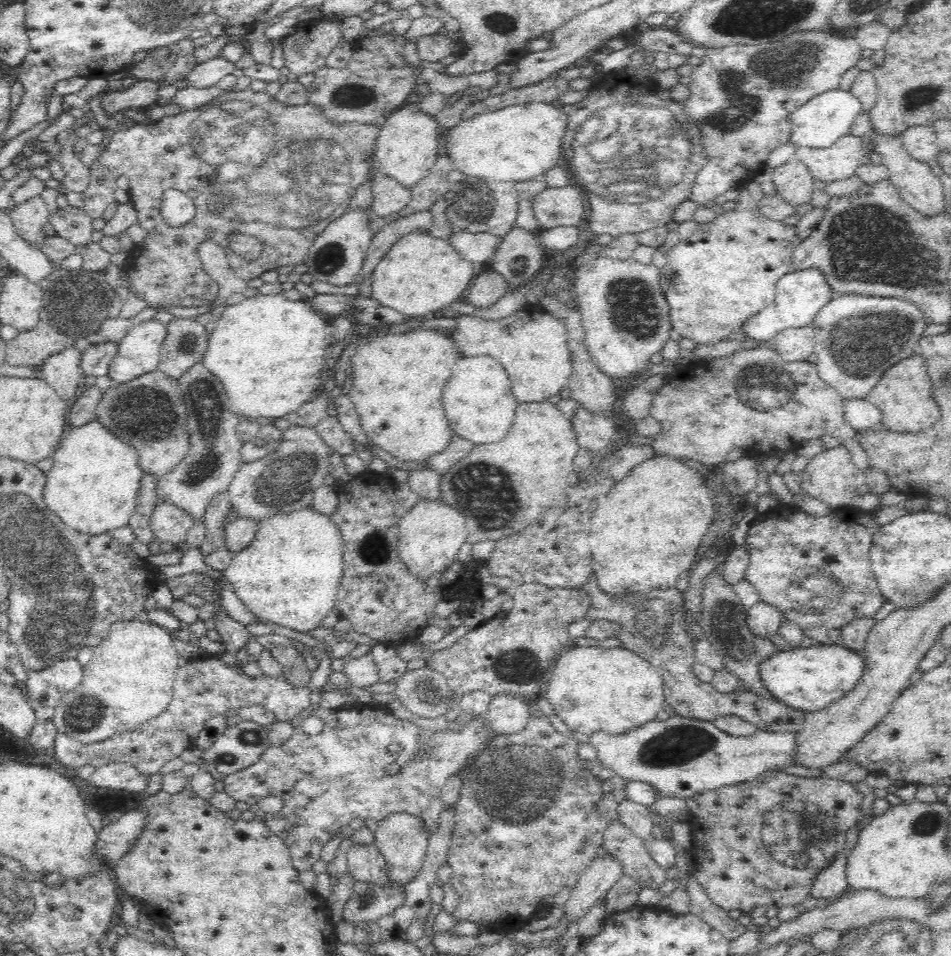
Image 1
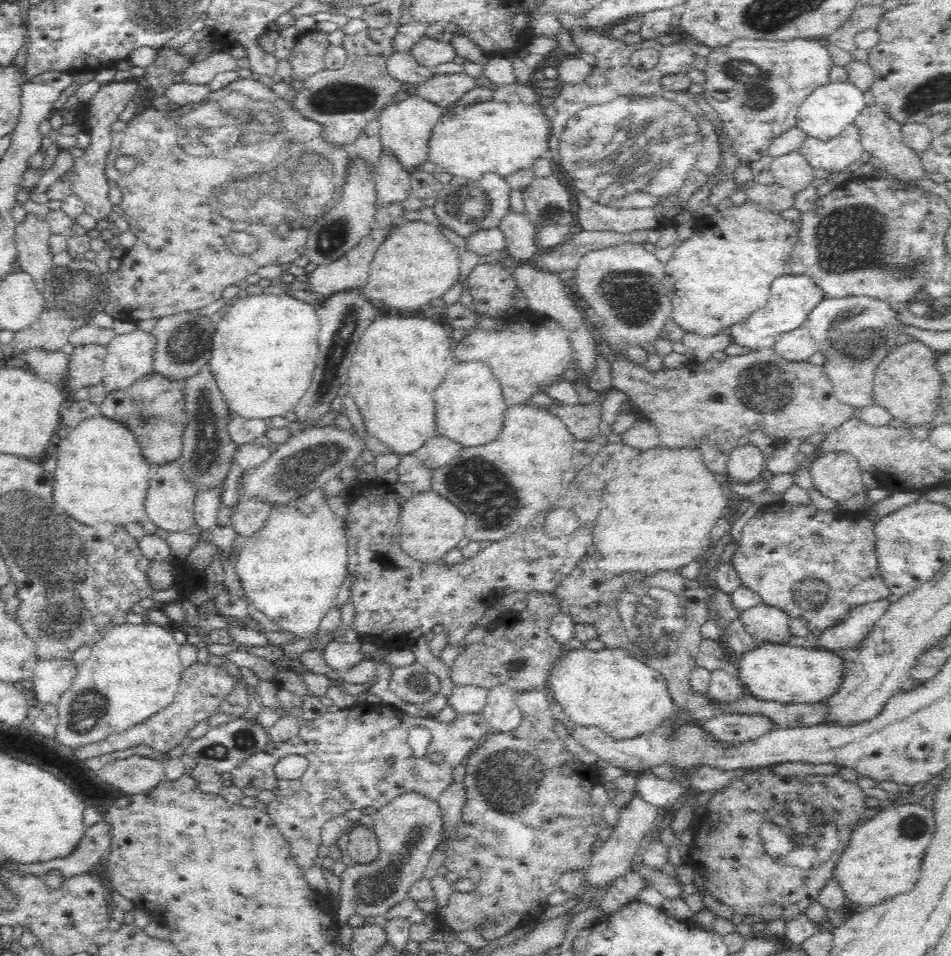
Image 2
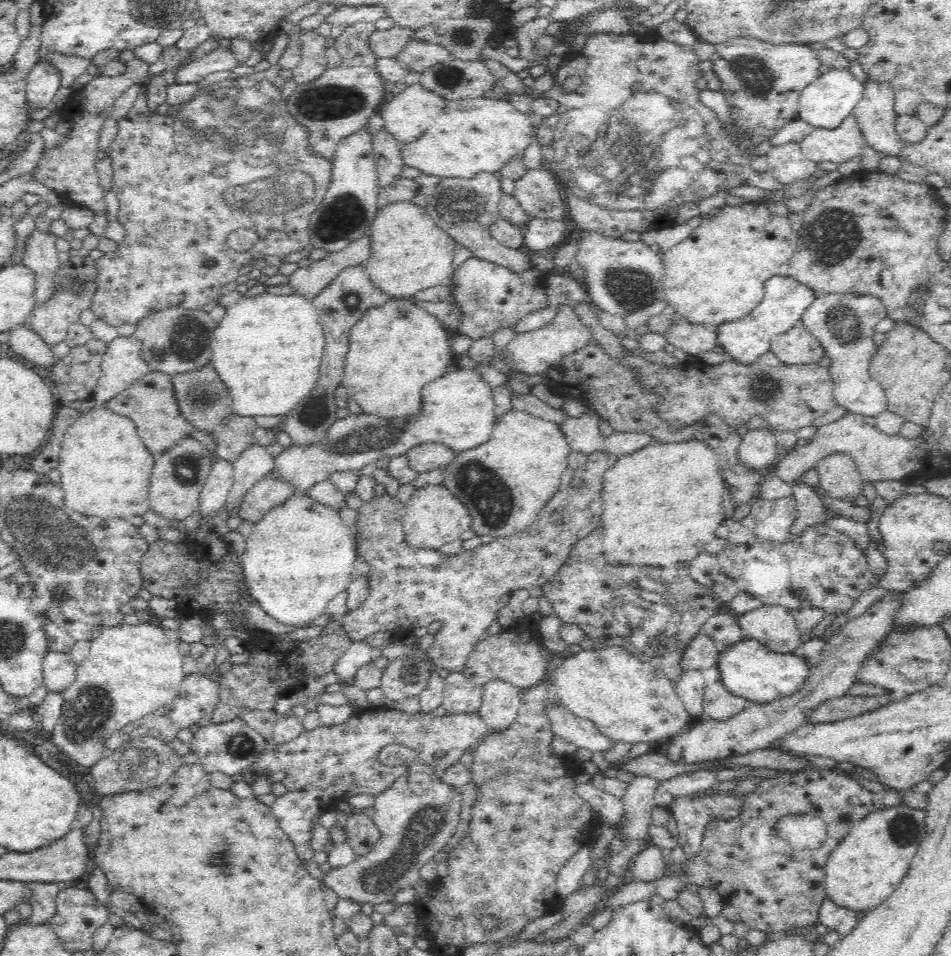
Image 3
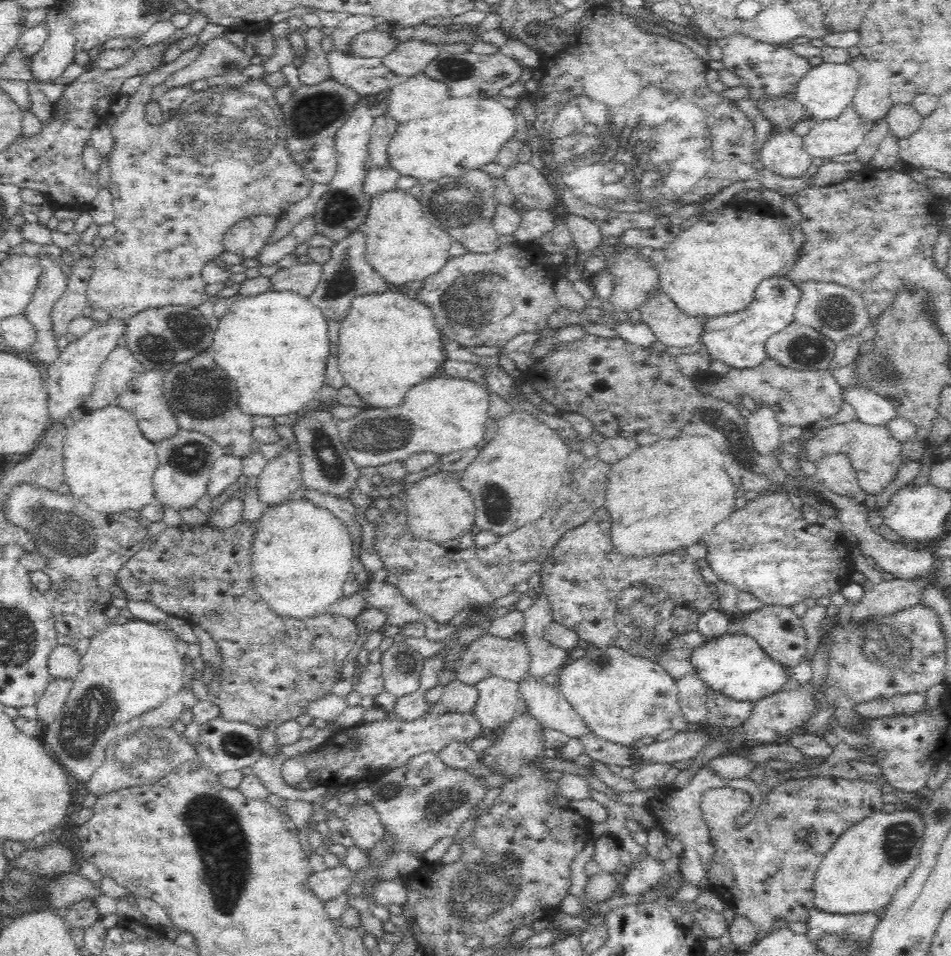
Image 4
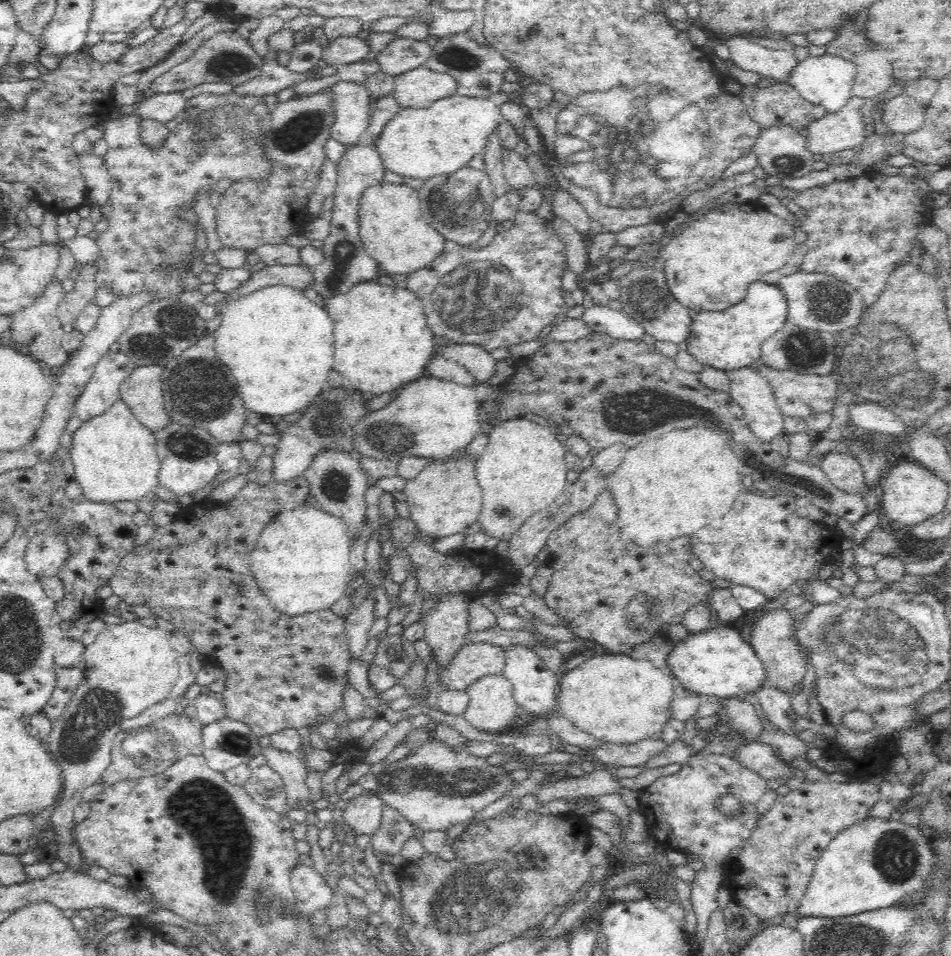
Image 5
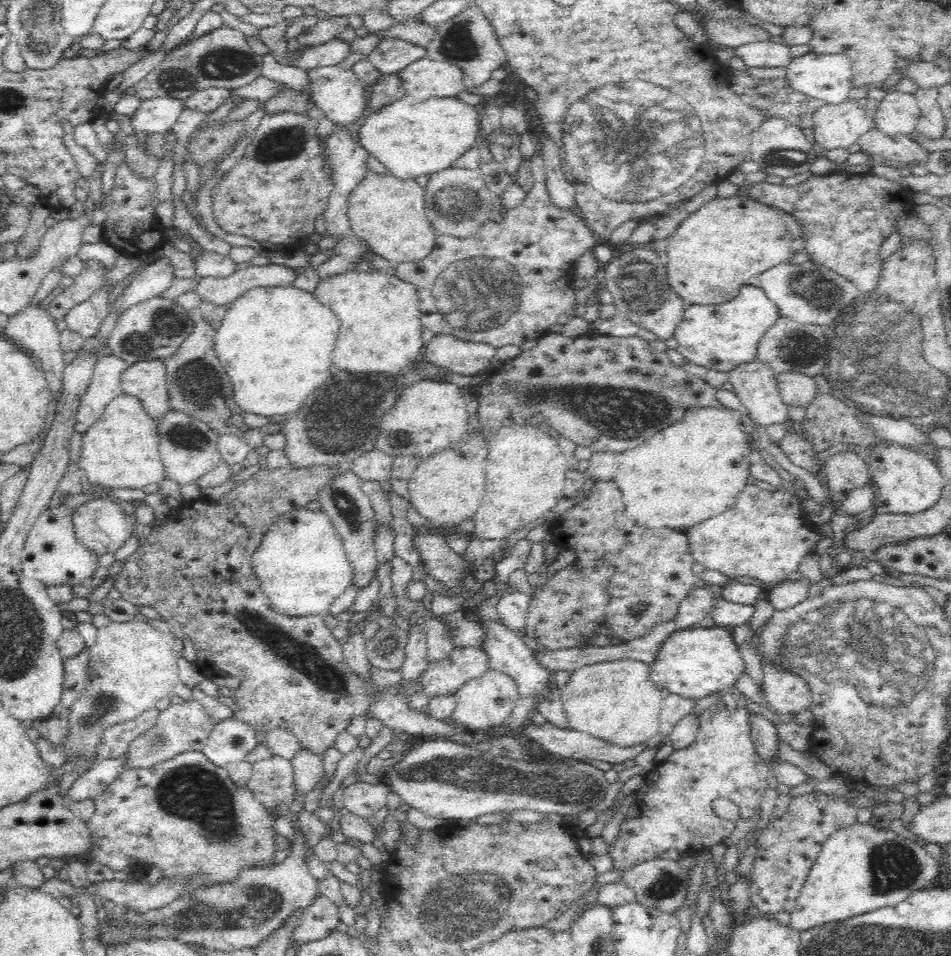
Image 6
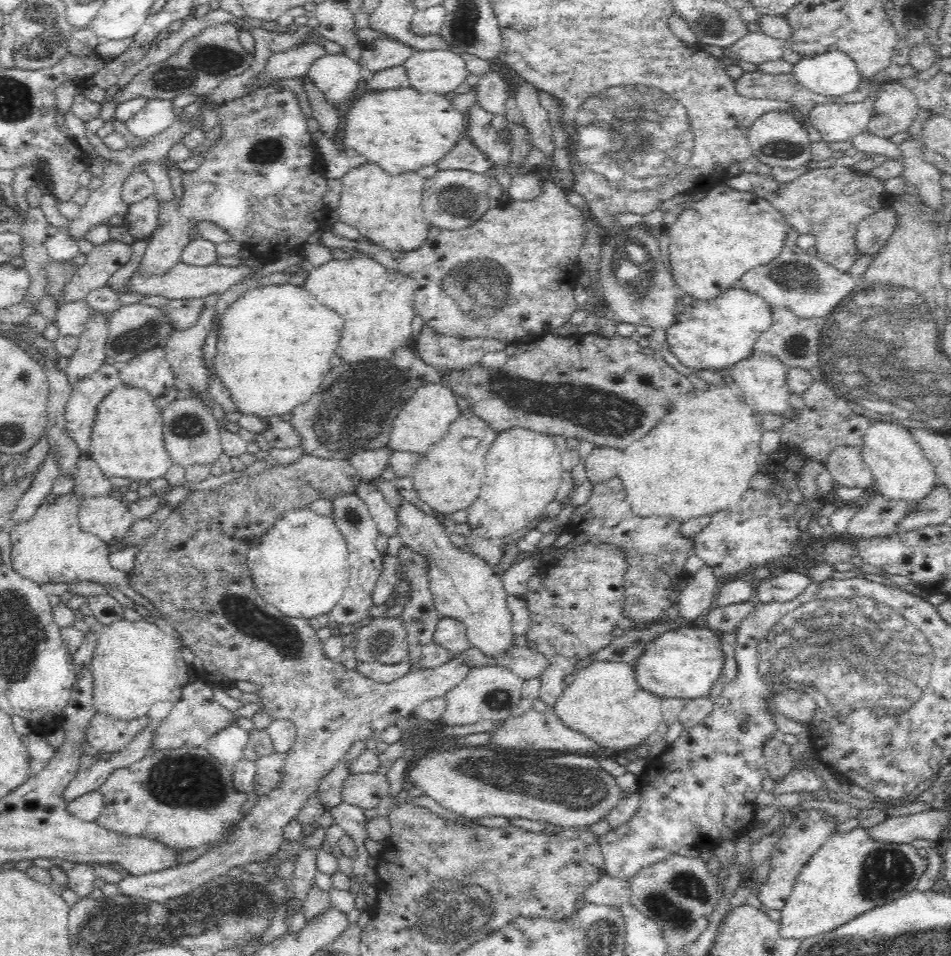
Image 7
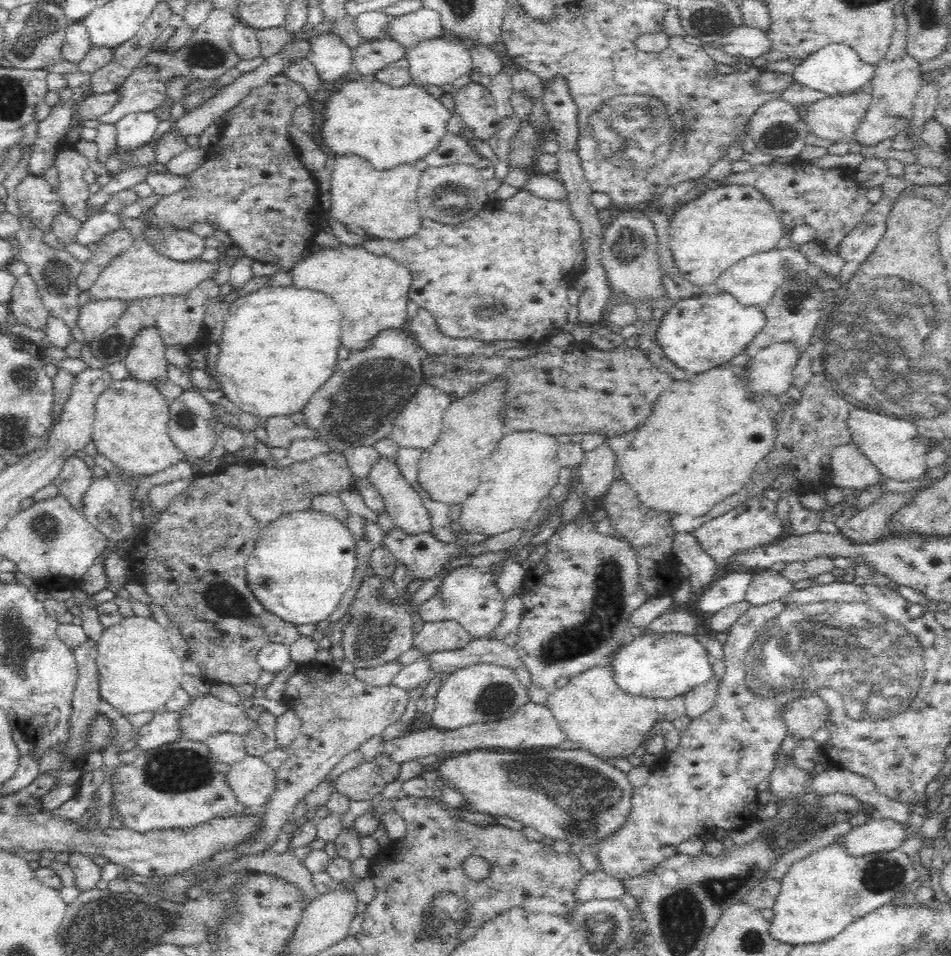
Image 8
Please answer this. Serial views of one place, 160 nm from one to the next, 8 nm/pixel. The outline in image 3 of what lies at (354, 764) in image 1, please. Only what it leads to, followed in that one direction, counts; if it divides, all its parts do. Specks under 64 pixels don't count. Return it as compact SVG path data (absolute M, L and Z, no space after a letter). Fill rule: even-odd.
M373 706L369 708L364 709L358 709L356 708L350 716L350 718L345 721L342 724L338 725L331 725L331 726L325 726L323 724L320 724L319 727L312 729L312 730L304 730L302 731L302 734L300 736L294 737L294 740L290 740L290 742L285 742L282 744L277 745L276 750L267 750L264 749L258 756L257 759L250 763L249 770L253 772L254 774L257 772L266 772L266 774L269 774L270 778L273 778L279 771L286 772L286 776L281 780L282 784L286 787L287 794L284 796L280 796L276 798L276 800L273 802L271 806L272 814L274 815L274 818L278 820L280 829L285 833L285 835L293 842L296 854L304 860L306 863L313 860L314 852L315 850L312 849L312 832L313 829L319 824L320 816L322 812L326 812L329 809L334 809L336 804L340 801L346 801L347 798L352 798L352 796L356 796L356 794L371 794L373 797L377 797L378 794L382 794L384 790L388 790L402 774L408 774L408 763L407 764L400 764L396 766L390 766L390 765L384 765L383 763L380 763L377 760L377 756L382 748L388 744L392 744L394 742L398 742L399 744L403 744L404 746L407 746L408 748L412 748L412 750L415 750L418 755L417 758L419 760L423 760L426 764L429 764L432 767L432 770L438 775L438 778L441 778L446 772L446 768L448 766L452 766L452 764L456 764L456 762L459 762L460 756L466 752L466 750L471 750L477 743L479 743L482 739L487 737L491 733L491 730L489 726L486 724L486 721L479 715L479 713L476 712L470 712L470 713L464 713L464 714L446 714L444 716L438 717L434 716L433 713L430 712L417 712L417 713L407 713L399 711L397 708L395 709L385 709L382 706ZM443 751L445 752L445 757L442 757L441 759L435 759L434 754L437 752Z

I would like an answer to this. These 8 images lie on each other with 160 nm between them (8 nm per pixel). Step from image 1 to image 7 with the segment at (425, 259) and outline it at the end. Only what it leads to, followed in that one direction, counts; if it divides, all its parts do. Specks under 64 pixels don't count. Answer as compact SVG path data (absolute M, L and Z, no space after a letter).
M363 162L341 178L340 206L336 209L339 222L354 226L362 239L386 250L418 250L424 244L430 227L422 207L424 185L425 178L418 171L391 175L377 164Z

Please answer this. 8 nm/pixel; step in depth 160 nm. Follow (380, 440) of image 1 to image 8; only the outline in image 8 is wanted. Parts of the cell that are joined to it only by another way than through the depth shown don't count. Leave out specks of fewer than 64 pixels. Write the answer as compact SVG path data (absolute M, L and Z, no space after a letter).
M342 245L340 249L322 247L317 253L310 252L309 257L298 260L289 272L292 275L292 286L299 289L306 288L316 292L324 292L338 304L338 308L344 314L342 346L352 350L352 352L360 352L364 348L369 348L370 340L386 328L400 330L407 327L406 304L408 304L412 275L404 265L396 262L390 256L376 256L362 248L361 245Z

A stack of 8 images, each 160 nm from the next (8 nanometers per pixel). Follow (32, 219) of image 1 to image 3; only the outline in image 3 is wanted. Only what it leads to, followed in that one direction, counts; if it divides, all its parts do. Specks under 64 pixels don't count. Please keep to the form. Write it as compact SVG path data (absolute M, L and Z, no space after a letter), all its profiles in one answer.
M34 229L25 240L24 252L18 261L35 274L36 305L46 302L54 294L54 276L60 268L56 236Z

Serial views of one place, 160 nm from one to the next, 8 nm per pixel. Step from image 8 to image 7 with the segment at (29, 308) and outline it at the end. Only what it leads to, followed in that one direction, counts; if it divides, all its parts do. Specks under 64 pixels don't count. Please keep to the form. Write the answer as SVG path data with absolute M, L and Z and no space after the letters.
M28 208L26 223L22 225L19 235L22 237L22 260L30 275L30 286L24 294L24 303L32 303L32 309L37 311L39 300L46 294L46 264L51 260L44 240L49 237L46 231L49 225L45 213L38 208Z

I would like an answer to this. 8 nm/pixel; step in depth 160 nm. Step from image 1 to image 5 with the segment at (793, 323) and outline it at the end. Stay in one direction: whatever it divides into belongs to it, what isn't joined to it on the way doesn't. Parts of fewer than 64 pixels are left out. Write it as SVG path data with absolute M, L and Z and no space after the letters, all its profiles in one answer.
M756 281L747 288L746 300L732 308L720 311L697 311L693 313L690 336L686 338L687 351L694 358L709 367L732 371L754 366L761 356L765 340L782 330L787 320L788 301L782 289L776 284Z

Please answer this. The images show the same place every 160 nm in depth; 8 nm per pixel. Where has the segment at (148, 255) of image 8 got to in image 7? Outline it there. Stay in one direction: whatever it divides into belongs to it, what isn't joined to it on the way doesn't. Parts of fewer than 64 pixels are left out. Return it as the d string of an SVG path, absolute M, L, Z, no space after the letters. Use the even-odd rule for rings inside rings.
M150 195L150 198L129 206L124 225L136 240L146 239L156 230L160 208L156 195ZM178 263L174 265L174 268L170 268L168 272L160 274L160 276L141 276L139 270L141 265L131 276L131 281L128 284L128 290L136 291L138 294L145 296L160 295L166 298L172 299L192 299L192 298L206 298L210 294L226 294L230 286L238 284L240 280L244 278L250 278L254 276L256 270L246 265L238 266L225 266L218 265L218 263L212 266L190 266L186 263Z

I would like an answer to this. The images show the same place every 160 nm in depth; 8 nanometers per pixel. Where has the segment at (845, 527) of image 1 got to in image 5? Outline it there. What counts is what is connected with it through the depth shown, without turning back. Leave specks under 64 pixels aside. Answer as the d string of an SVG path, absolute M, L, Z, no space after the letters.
M743 490L726 516L689 536L693 554L702 561L704 569L716 575L716 578L729 581L732 585L753 587L770 601L777 599L792 584L797 585L805 580L811 582L820 570L830 567L830 555L835 551L841 552L844 539L830 526L800 517L796 509L794 495L780 492L776 496L766 497L762 492Z

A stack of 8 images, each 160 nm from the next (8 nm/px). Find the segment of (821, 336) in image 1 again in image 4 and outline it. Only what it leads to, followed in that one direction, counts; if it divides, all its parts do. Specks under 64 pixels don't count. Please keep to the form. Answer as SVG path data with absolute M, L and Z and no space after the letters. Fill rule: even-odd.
M802 282L798 287L802 291L802 298L795 308L794 321L816 329L836 345L858 336L871 324L870 311L866 309L866 301L858 291L830 282ZM853 382L843 392L843 399L856 410L858 421L870 425L884 425L898 416L894 405L886 397Z

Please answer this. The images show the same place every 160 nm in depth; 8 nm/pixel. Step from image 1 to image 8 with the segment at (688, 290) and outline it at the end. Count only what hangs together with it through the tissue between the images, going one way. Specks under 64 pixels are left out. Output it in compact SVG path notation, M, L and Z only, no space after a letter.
M722 185L671 213L669 247L683 278L694 285L710 285L730 266L758 252L776 248L787 228L772 204L751 185Z

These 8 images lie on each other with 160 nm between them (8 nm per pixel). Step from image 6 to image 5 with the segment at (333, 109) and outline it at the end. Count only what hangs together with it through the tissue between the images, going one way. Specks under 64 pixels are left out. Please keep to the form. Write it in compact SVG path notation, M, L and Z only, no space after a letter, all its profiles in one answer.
M346 81L328 90L333 91L336 114L331 137L346 149L354 147L369 126L373 104L371 94L365 86Z

